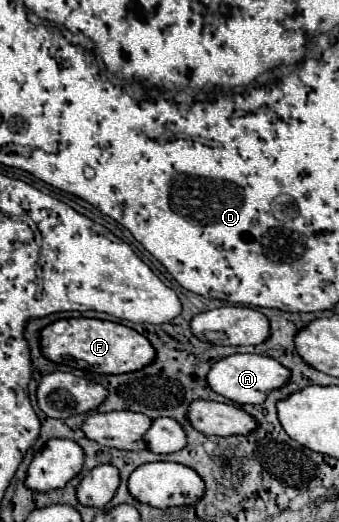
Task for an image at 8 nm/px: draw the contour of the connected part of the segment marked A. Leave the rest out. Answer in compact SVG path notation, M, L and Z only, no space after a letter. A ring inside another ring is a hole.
M233 354L219 362L215 362L207 374L207 384L213 392L225 396L237 404L263 404L267 392L273 388L281 388L287 382L287 368L283 368L277 360L261 356L261 354Z

